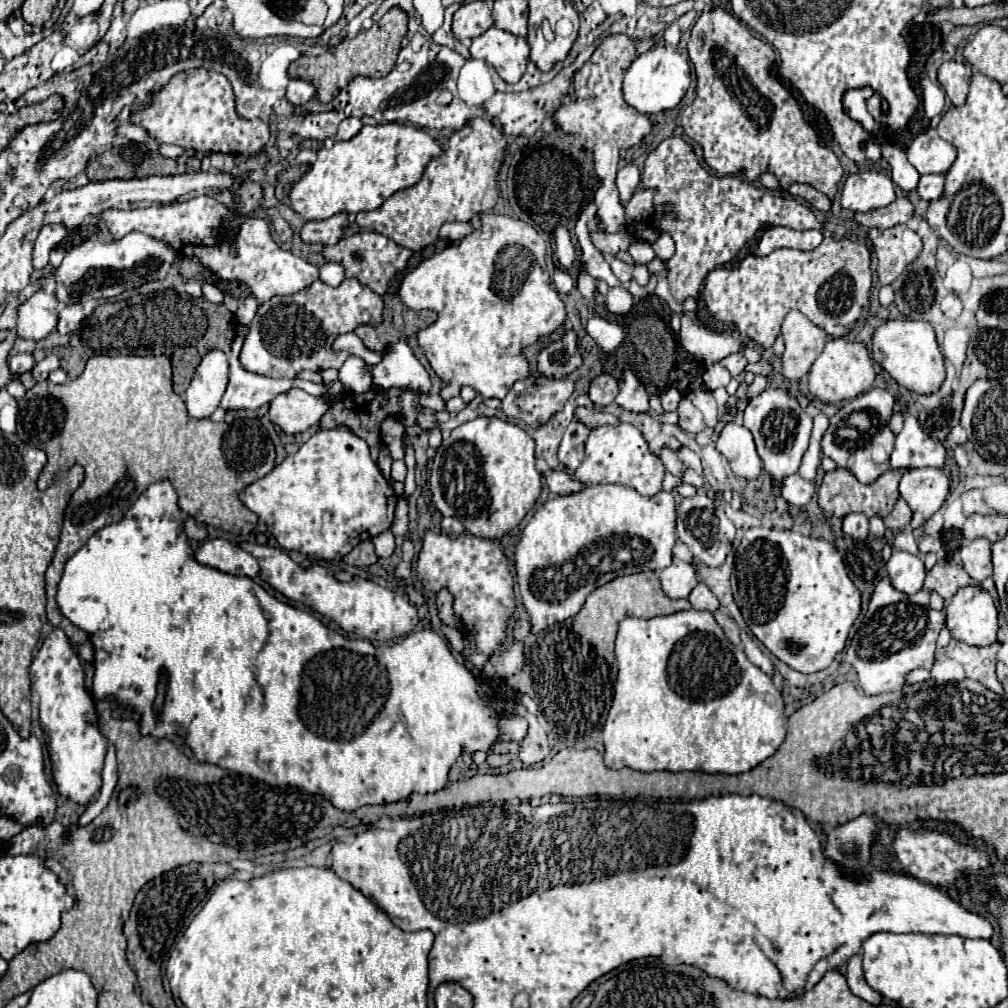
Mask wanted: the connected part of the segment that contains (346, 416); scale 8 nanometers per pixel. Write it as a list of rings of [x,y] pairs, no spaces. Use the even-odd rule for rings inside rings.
[[[369,388],[367,392],[363,394],[357,394],[357,392],[345,392],[343,396],[339,396],[337,400],[331,402],[329,410],[323,414],[323,420],[319,420],[319,428],[327,430],[327,428],[335,428],[339,424],[347,424],[357,436],[361,436],[369,448],[371,448],[371,456],[373,460],[377,460],[377,454],[383,446],[381,442],[381,422],[389,416],[389,414],[401,414],[401,408],[399,408],[399,394],[401,390],[379,390],[379,388]]]

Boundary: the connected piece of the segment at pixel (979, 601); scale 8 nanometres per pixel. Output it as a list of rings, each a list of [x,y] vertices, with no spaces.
[[[979,586],[961,588],[947,606],[945,626],[953,638],[971,646],[997,642],[997,608],[993,598]]]

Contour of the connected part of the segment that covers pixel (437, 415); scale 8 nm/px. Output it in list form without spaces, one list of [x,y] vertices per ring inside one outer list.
[[[422,408],[420,414],[418,413],[417,420],[419,420],[419,424],[421,424],[423,430],[429,430],[429,428],[433,428],[437,422],[446,422],[449,416],[450,414],[446,410],[432,412],[429,409]]]

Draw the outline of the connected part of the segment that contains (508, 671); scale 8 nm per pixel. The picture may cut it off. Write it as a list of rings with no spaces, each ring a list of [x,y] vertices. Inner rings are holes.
[[[515,642],[511,648],[503,650],[501,654],[493,654],[491,662],[501,678],[509,678],[523,668],[523,644]]]

